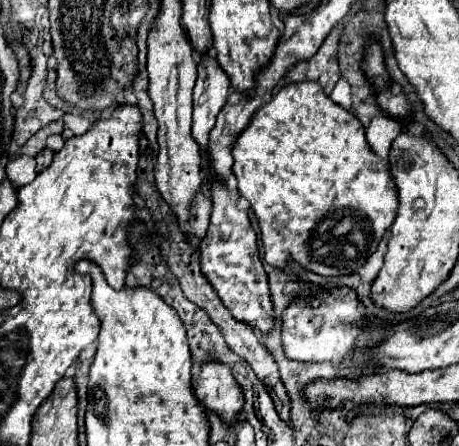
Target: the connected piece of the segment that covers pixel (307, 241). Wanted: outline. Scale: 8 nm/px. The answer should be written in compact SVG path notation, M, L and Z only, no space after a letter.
M299 82L299 84L289 84L285 88L279 90L277 96L271 98L271 102L267 106L263 106L251 120L251 124L243 130L243 134L237 138L235 146L233 146L233 174L237 176L237 184L239 184L239 192L243 198L249 200L253 212L257 214L259 220L259 228L261 228L261 238L263 238L263 248L265 248L265 262L275 266L275 268L287 268L289 264L299 264L309 272L321 274L321 276L345 276L345 274L355 274L375 250L383 238L383 234L387 232L387 228L393 224L395 216L397 216L397 206L399 206L399 198L397 198L397 190L391 184L391 166L387 160L379 158L371 146L365 140L365 128L359 122L359 118L355 114L351 114L349 110L341 108L339 104L335 104L317 82Z

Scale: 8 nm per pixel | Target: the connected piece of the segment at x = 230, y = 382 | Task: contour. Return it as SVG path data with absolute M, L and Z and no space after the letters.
M207 360L201 364L201 374L193 380L197 400L211 412L217 412L229 426L237 420L243 408L243 392L233 378L229 366L219 360Z

